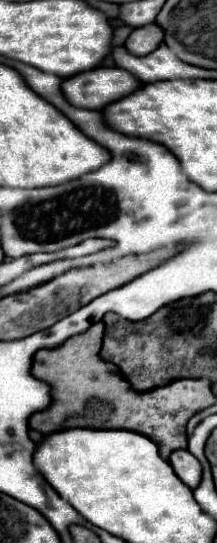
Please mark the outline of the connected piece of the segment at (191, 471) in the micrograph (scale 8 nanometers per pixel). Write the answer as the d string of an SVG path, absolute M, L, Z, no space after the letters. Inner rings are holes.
M173 451L169 457L171 467L175 469L177 477L191 489L197 489L201 483L201 463L189 451Z

